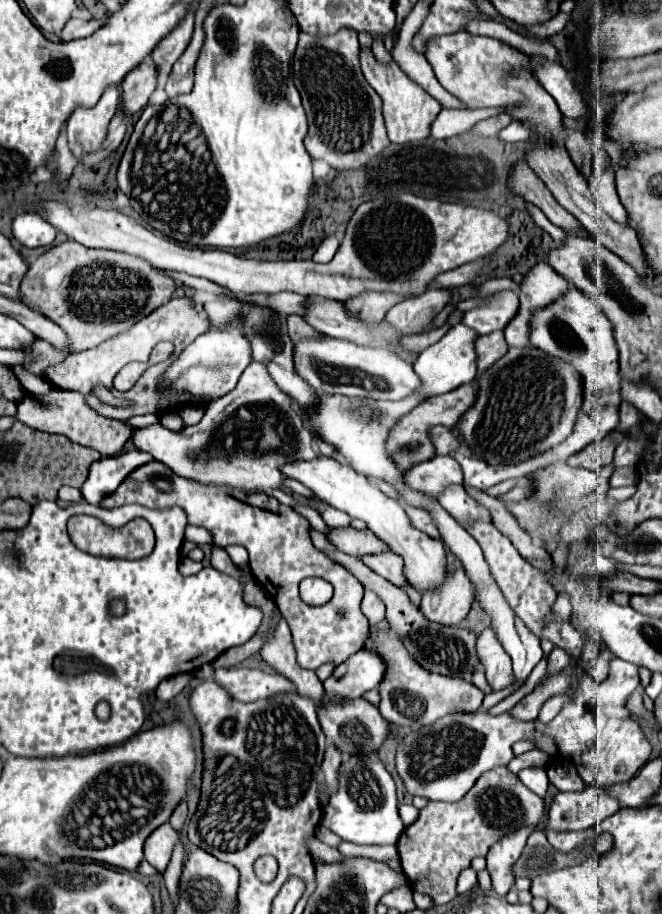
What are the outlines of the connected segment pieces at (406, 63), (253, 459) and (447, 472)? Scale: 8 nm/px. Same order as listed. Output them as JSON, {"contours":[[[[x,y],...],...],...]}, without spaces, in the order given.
{"contours":[[[[418,1],[418,13],[410,13],[404,19],[402,29],[398,33],[398,39],[392,47],[392,59],[406,71],[408,77],[412,77],[418,85],[422,85],[432,97],[436,97],[442,103],[442,107],[464,109],[464,103],[460,103],[456,97],[452,97],[452,93],[448,93],[436,81],[436,75],[434,75],[430,63],[426,61],[426,57],[420,57],[420,53],[416,53],[412,49],[412,37],[420,29],[420,25],[424,23],[424,17],[428,17],[428,9],[430,9],[430,3]]],[[[250,363],[242,373],[236,389],[232,393],[210,401],[206,413],[198,425],[184,427],[180,431],[170,431],[164,425],[148,425],[132,431],[132,443],[136,449],[150,453],[156,461],[168,465],[174,473],[212,485],[230,485],[248,493],[260,493],[262,489],[280,489],[286,479],[280,473],[280,465],[296,461],[296,459],[314,459],[316,451],[312,449],[312,435],[304,427],[298,411],[292,405],[292,399],[286,397],[280,387],[272,381],[262,363]]],[[[434,457],[426,463],[412,467],[410,473],[404,475],[404,481],[414,489],[438,497],[438,493],[446,485],[462,483],[462,469],[458,461],[452,457]]]]}

